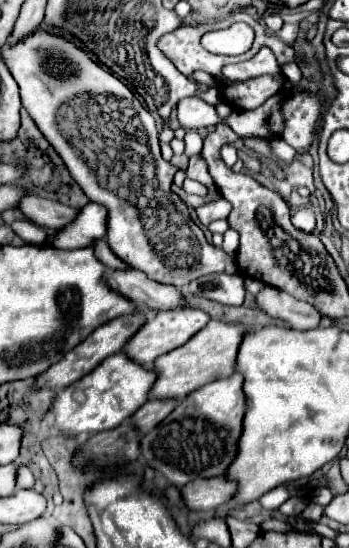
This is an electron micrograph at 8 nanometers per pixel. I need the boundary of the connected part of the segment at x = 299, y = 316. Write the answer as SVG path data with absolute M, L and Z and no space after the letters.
M266 286L258 296L258 308L274 318L282 318L290 324L290 328L296 330L312 330L320 326L320 312L312 308L312 304L302 302L286 294L284 290L276 290L272 286Z

